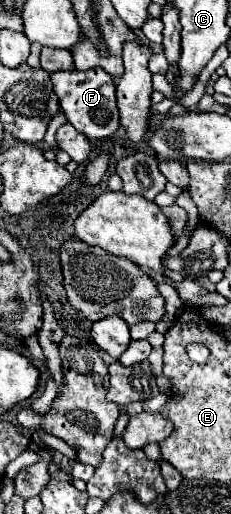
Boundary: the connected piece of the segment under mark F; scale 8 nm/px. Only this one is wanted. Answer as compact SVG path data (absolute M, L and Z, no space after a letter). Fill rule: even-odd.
M95 67L89 71L57 71L57 73L51 73L49 77L53 83L55 95L59 97L59 107L63 109L69 123L79 133L83 133L89 139L105 139L119 129L115 81L105 69Z

